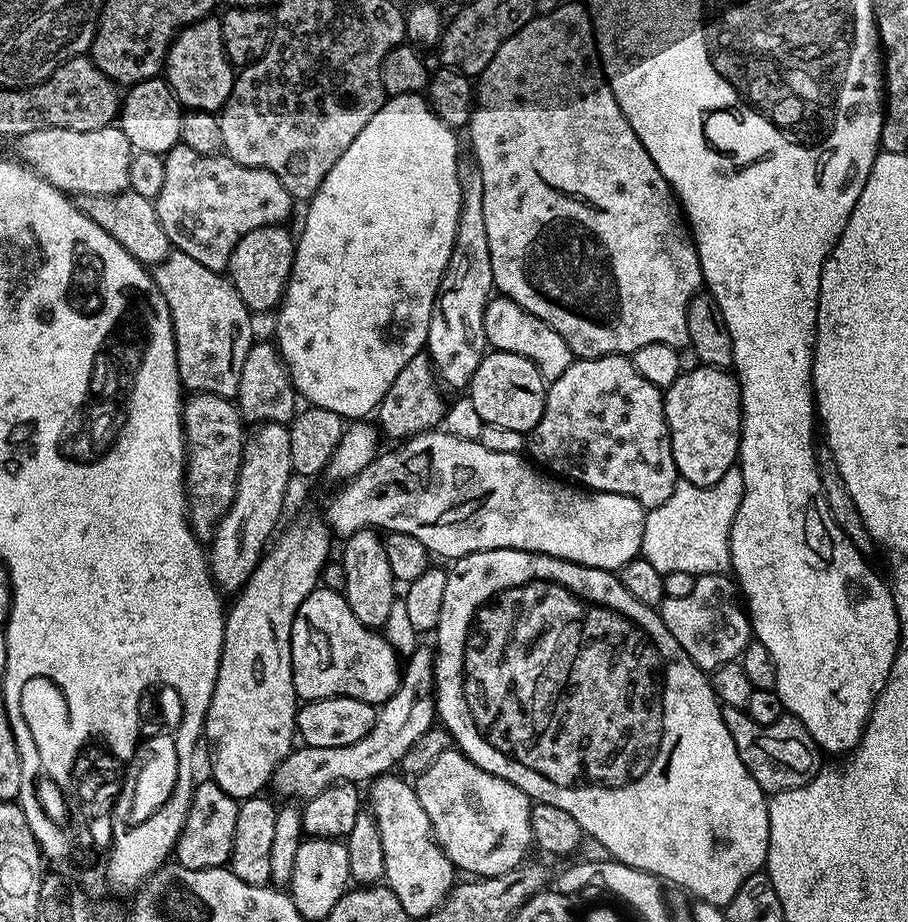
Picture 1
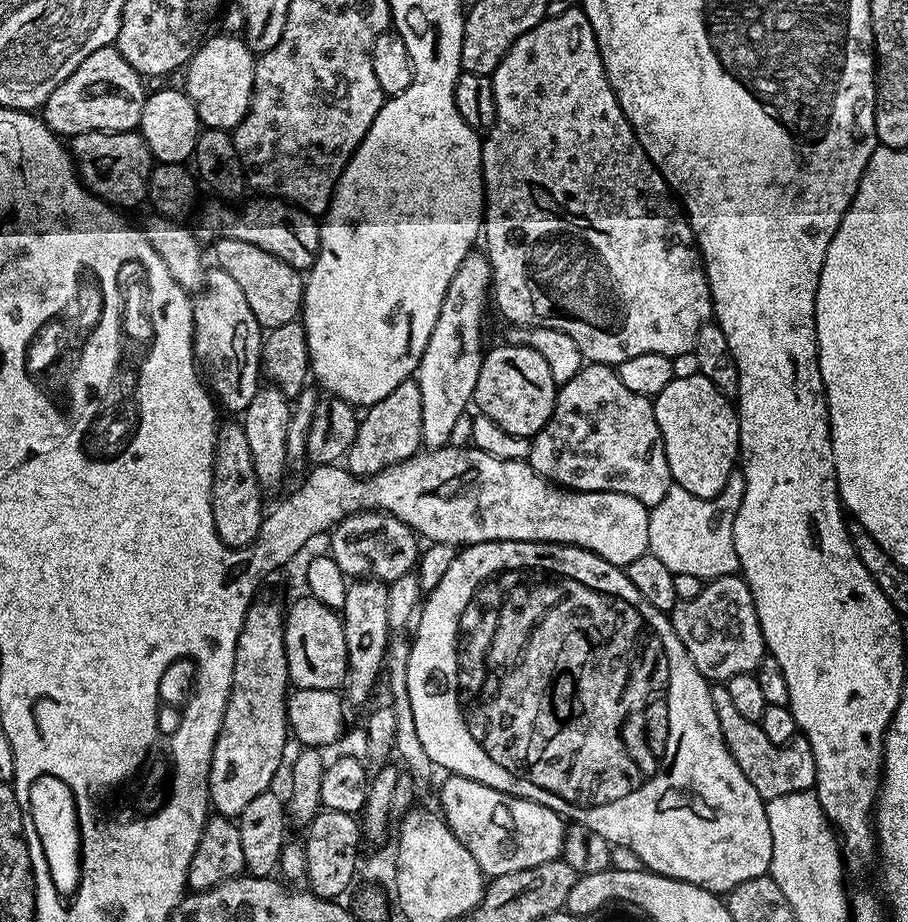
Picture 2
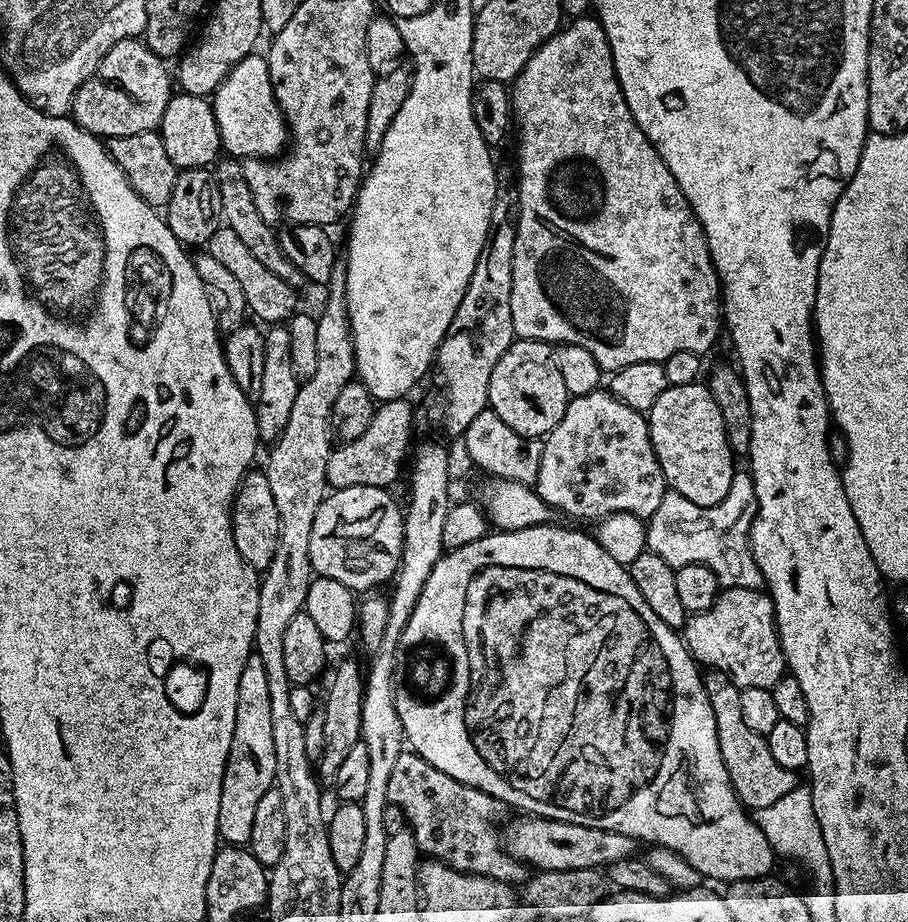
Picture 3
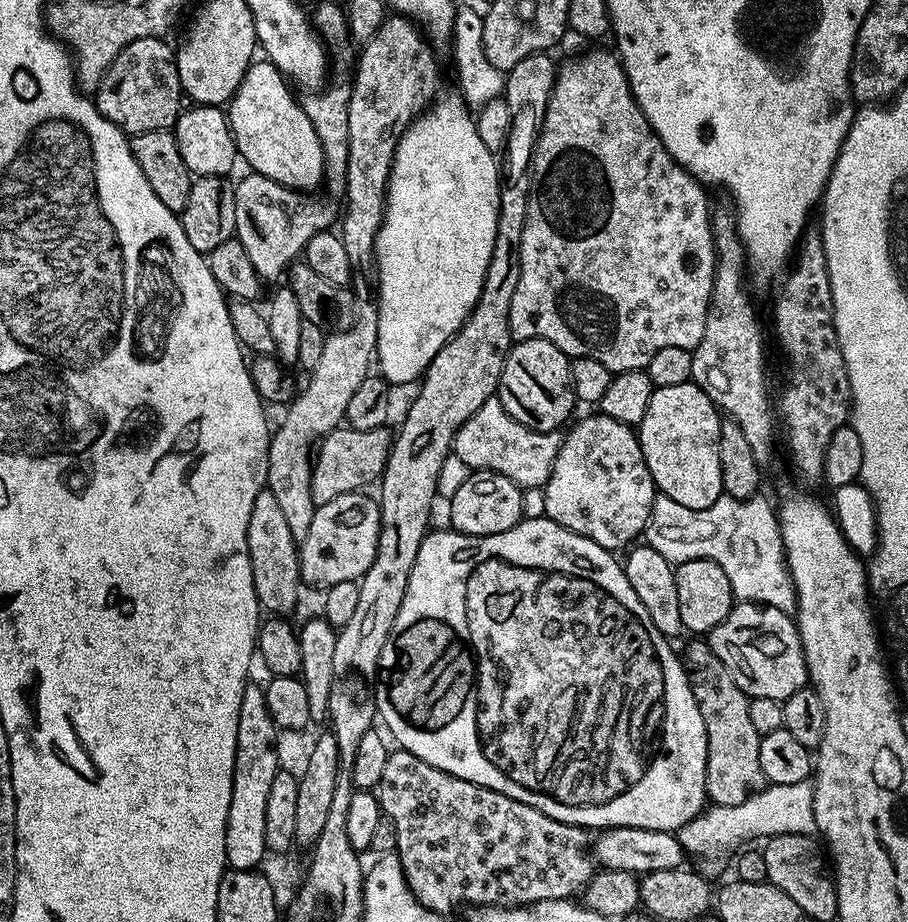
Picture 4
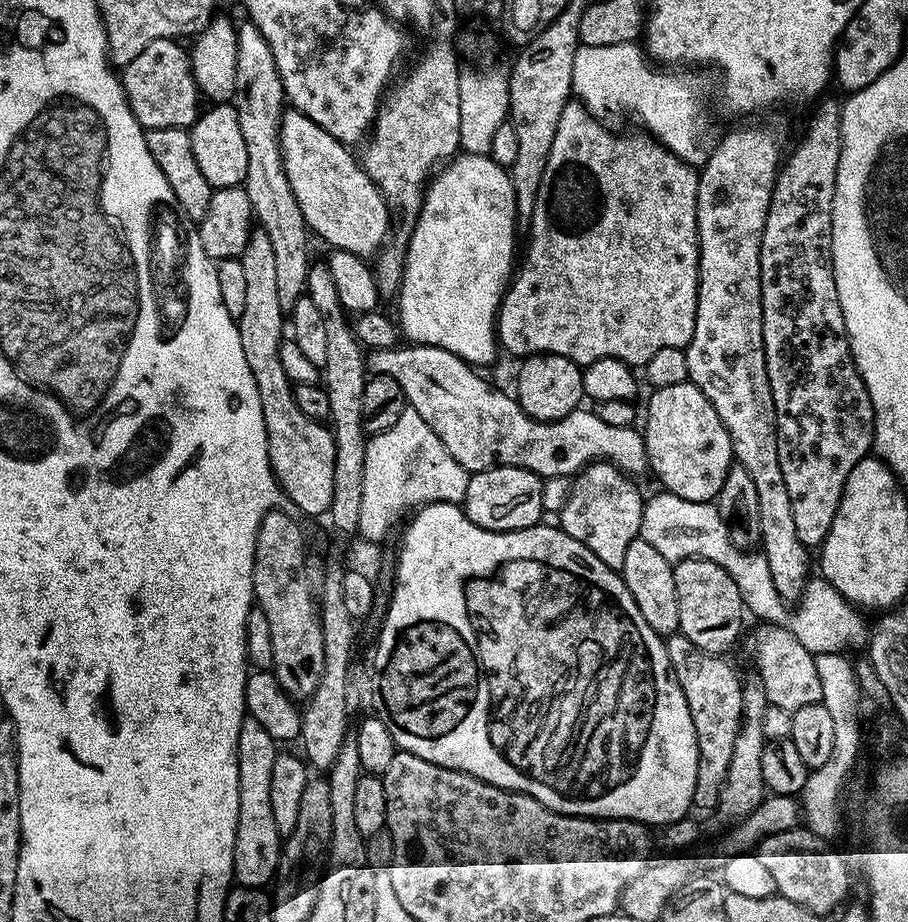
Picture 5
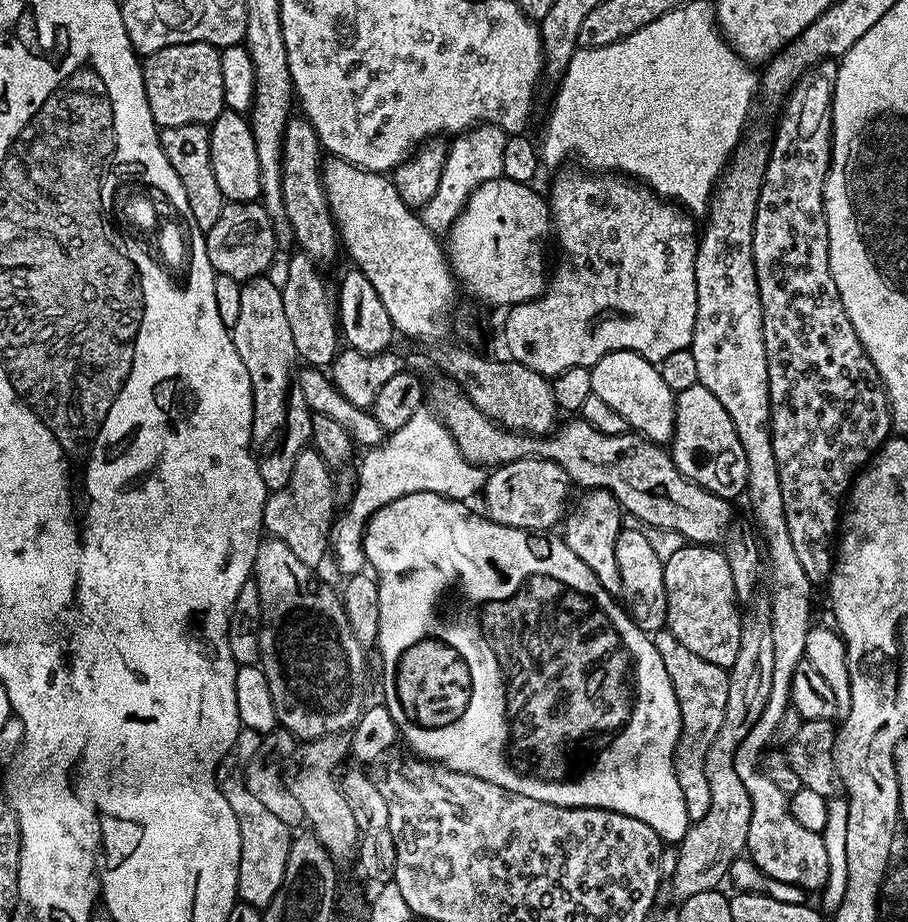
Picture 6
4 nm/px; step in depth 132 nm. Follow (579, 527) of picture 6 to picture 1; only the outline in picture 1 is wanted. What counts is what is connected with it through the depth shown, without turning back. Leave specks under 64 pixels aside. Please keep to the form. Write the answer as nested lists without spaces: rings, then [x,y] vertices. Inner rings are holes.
[[[596,356],[593,360],[573,359],[572,364],[566,370],[566,374],[562,374],[562,378],[553,380],[547,385],[544,397],[544,413],[535,428],[532,429],[526,448],[529,453],[532,451],[533,457],[531,456],[531,459],[541,469],[547,470],[573,485],[583,486],[593,492],[609,492],[610,494],[629,496],[646,510],[662,506],[662,502],[666,502],[666,498],[670,498],[678,479],[672,443],[668,433],[668,423],[664,413],[664,392],[654,387],[650,382],[646,382],[646,378],[642,378],[642,374],[638,374],[638,370],[634,370],[632,361],[628,356]]]

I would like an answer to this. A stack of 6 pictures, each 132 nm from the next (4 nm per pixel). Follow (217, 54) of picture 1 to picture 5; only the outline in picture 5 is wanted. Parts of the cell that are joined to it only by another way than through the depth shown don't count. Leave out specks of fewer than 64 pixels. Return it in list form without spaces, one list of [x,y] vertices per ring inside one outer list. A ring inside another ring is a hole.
[[[288,110],[280,123],[280,149],[290,190],[298,198],[309,233],[321,236],[329,249],[341,248],[355,256],[375,257],[388,233],[386,202],[378,186],[364,173],[363,163],[348,153],[349,145],[326,134],[306,114]]]

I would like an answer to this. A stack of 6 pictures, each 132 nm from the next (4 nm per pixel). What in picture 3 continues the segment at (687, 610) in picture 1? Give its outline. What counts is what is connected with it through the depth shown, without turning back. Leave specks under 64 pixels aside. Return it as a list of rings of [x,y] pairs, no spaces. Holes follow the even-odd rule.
[[[759,588],[723,589],[708,610],[691,613],[685,619],[682,639],[697,665],[726,674],[739,688],[758,686],[771,689],[786,675],[786,661],[780,645],[780,635],[776,632],[776,611],[772,605],[772,597]]]

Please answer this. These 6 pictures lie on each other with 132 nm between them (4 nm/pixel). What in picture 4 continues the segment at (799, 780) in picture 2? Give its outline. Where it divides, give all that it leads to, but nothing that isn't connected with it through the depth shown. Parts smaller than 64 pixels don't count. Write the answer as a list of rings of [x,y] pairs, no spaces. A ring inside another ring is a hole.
[[[692,638],[684,652],[682,648],[682,663],[688,673],[690,690],[694,690],[694,702],[702,710],[702,722],[706,722],[707,799],[718,806],[738,806],[766,787],[762,762],[758,762],[761,736],[750,723],[750,698],[734,682],[734,674],[722,666],[722,658],[714,654],[707,639]]]

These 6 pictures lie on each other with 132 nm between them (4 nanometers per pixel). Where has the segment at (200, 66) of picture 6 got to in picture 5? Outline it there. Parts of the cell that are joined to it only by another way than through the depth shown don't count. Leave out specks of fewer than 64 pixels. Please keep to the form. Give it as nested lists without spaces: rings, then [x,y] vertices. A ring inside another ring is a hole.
[[[159,40],[150,42],[134,62],[122,70],[124,97],[128,100],[134,118],[140,127],[150,128],[186,128],[191,129],[201,105],[196,105],[198,91],[191,68],[189,49],[176,40]]]

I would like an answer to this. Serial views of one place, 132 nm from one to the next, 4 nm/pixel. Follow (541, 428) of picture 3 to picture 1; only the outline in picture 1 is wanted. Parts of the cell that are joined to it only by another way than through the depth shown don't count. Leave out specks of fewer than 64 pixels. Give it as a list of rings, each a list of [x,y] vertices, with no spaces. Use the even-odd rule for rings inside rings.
[[[492,350],[484,355],[478,370],[474,370],[466,395],[473,400],[474,410],[478,410],[484,423],[506,426],[506,430],[518,430],[528,434],[544,413],[546,381],[538,366],[530,362],[530,358],[522,358],[522,354]]]

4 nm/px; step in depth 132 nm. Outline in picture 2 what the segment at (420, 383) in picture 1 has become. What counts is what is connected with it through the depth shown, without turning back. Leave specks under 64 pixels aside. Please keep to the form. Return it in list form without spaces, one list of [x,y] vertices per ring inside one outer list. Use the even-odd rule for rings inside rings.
[[[415,379],[404,380],[382,402],[371,405],[363,413],[360,428],[346,457],[346,467],[355,476],[374,476],[416,455],[422,448],[422,394]]]

